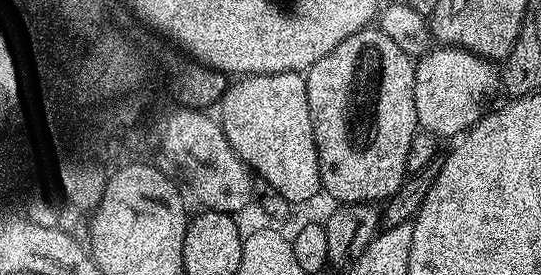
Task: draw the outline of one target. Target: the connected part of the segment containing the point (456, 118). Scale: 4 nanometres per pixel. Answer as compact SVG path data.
M441 44L430 49L429 53L420 55L415 72L418 127L438 140L456 139L469 131L480 118L485 117L493 93L499 90L499 70L493 66L496 65L490 59L457 46Z

